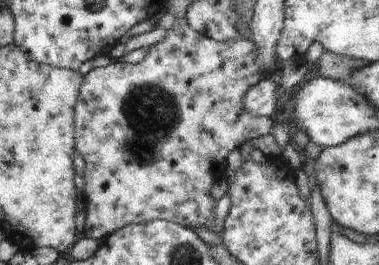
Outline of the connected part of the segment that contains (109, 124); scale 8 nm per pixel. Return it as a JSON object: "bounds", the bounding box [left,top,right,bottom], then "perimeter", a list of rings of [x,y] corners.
{"bounds":[74,20,275,241],"perimeter":[[[176,20],[167,31],[163,40],[147,48],[145,58],[138,63],[122,63],[112,59],[107,66],[96,67],[86,74],[86,80],[80,88],[80,98],[77,102],[76,119],[74,120],[75,136],[78,142],[79,154],[85,160],[83,196],[86,201],[86,223],[81,236],[96,241],[102,241],[107,235],[113,234],[128,224],[139,224],[155,219],[165,219],[186,227],[207,228],[213,231],[215,224],[215,200],[211,198],[211,186],[215,184],[217,164],[223,168],[227,155],[234,148],[240,148],[243,143],[252,138],[259,138],[269,133],[275,121],[267,117],[254,117],[245,109],[243,97],[250,87],[263,78],[263,68],[258,64],[255,43],[249,39],[219,42],[211,37],[203,36],[184,20]]]}

